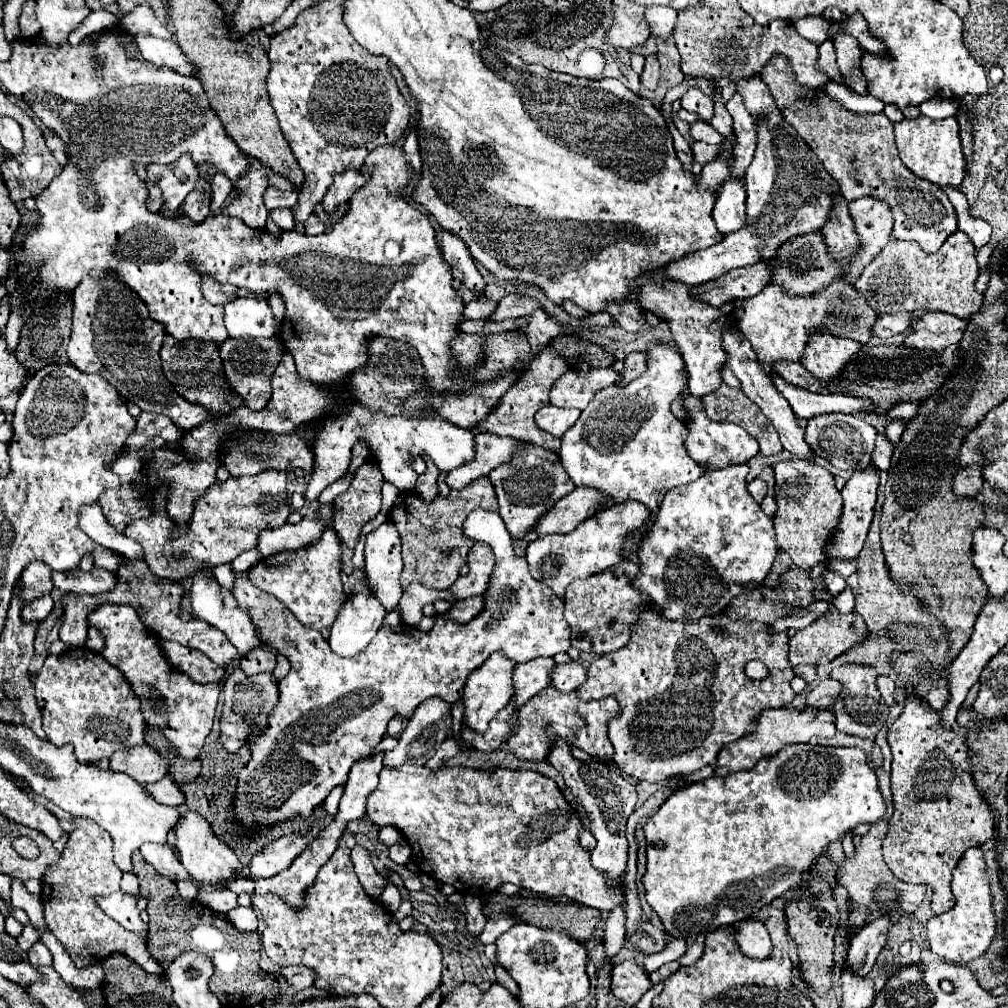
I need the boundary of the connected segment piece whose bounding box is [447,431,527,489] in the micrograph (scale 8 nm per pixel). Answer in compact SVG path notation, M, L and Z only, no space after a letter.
M477 433L475 435L475 449L477 455L473 461L453 469L447 473L447 483L451 489L463 489L467 483L489 475L495 467L509 463L513 455L523 449L527 443L511 437L501 437L495 433Z

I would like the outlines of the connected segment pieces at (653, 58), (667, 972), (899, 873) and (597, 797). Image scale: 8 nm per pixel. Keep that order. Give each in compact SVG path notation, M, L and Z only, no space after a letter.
M649 55L647 61L645 61L645 71L641 73L641 85L649 91L653 91L657 87L657 81L659 81L659 59L657 55Z
M671 961L671 963L665 963L665 965L661 965L657 971L653 971L649 977L651 977L651 981L653 983L659 983L659 981L665 981L667 977L671 977L677 969L679 969L681 965L677 963L677 961Z
M895 653L891 667L903 685L905 709L889 725L887 739L893 753L891 791L895 813L883 841L883 857L891 873L905 883L927 883L935 889L931 909L941 915L955 903L951 893L951 871L969 847L981 847L991 835L995 819L983 793L971 775L971 749L963 735L939 727L939 713L931 711L915 691L913 679L925 659L917 653Z
M557 741L551 749L547 761L563 775L567 787L573 791L577 801L585 807L589 813L593 835L597 839L597 847L591 851L591 863L595 869L605 871L609 879L615 879L621 883L621 877L625 873L625 861L627 861L627 839L625 839L625 823L627 817L633 813L637 803L637 793L631 783L627 783L621 775L609 771L609 763L595 763L595 761L579 761L571 755L571 749L565 741Z

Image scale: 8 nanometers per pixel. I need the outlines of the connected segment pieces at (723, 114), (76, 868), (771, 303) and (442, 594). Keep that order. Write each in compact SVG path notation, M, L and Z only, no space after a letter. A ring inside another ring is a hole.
M715 91L715 95L713 95L713 103L715 103L715 115L713 115L713 119L711 119L711 125L713 125L723 137L729 139L729 137L733 135L733 129L731 129L733 119L731 119L729 111L725 109L725 103L723 103L723 99L721 99L721 93Z
M19 783L19 785L29 791L31 799L35 799L37 803L43 803L57 817L63 817L75 823L75 829L69 833L67 847L63 849L59 861L49 865L41 879L43 883L41 901L43 901L44 918L48 929L53 935L57 935L57 939L69 953L75 965L82 968L93 963L101 963L101 959L107 959L113 953L125 953L139 967L155 975L163 973L163 967L147 951L147 939L141 933L133 933L121 927L115 919L105 915L95 901L97 895L109 895L119 891L121 871L119 867L115 867L115 861L113 861L111 835L103 827L93 823L91 819L73 819L71 815L61 811L57 805L53 805L49 799L35 795L25 783ZM79 957L91 957L91 961L83 966L83 963L78 962Z
M843 273L839 279L835 279L833 283L829 283L827 287L823 287L823 291L811 293L811 295L787 295L783 291L783 287L779 285L767 285L761 293L749 297L743 301L743 315L739 321L739 329L745 335L745 339L751 343L753 351L757 353L757 363L759 367L763 367L765 375L779 375L777 369L773 367L779 361L789 361L789 363L797 363L803 357L803 351L811 339L811 335L819 333L833 333L835 337L851 337L853 341L859 341L861 345L867 345L873 339L873 325L877 321L877 313L867 307L867 301L863 299L863 295L859 295L859 291L855 291L855 285L849 281L849 275Z
M414 582L404 589L399 605L401 608L402 622L417 626L423 617L423 607L427 603L432 603L437 600L446 600L451 603L456 603L457 599L448 590L437 590L427 588L426 586Z

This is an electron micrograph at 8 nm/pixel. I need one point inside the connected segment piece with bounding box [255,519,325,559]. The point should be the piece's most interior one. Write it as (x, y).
(288, 537)

